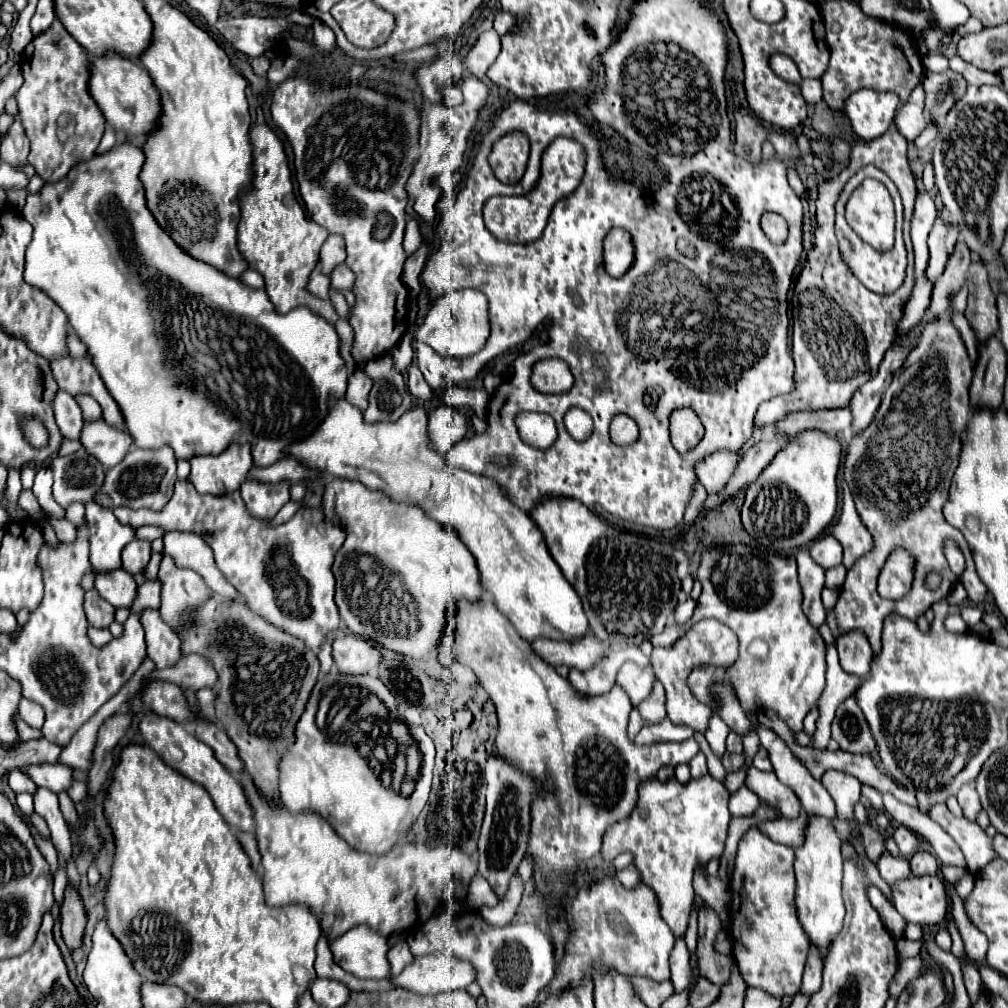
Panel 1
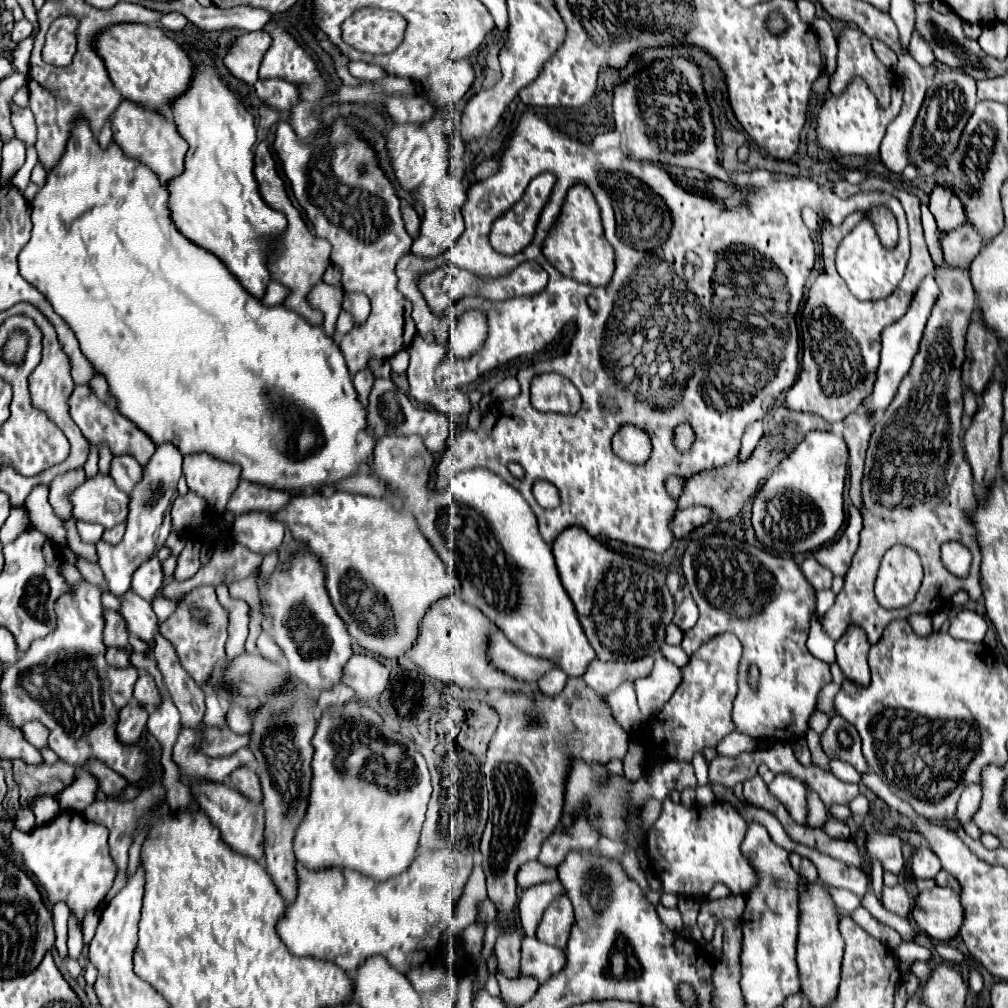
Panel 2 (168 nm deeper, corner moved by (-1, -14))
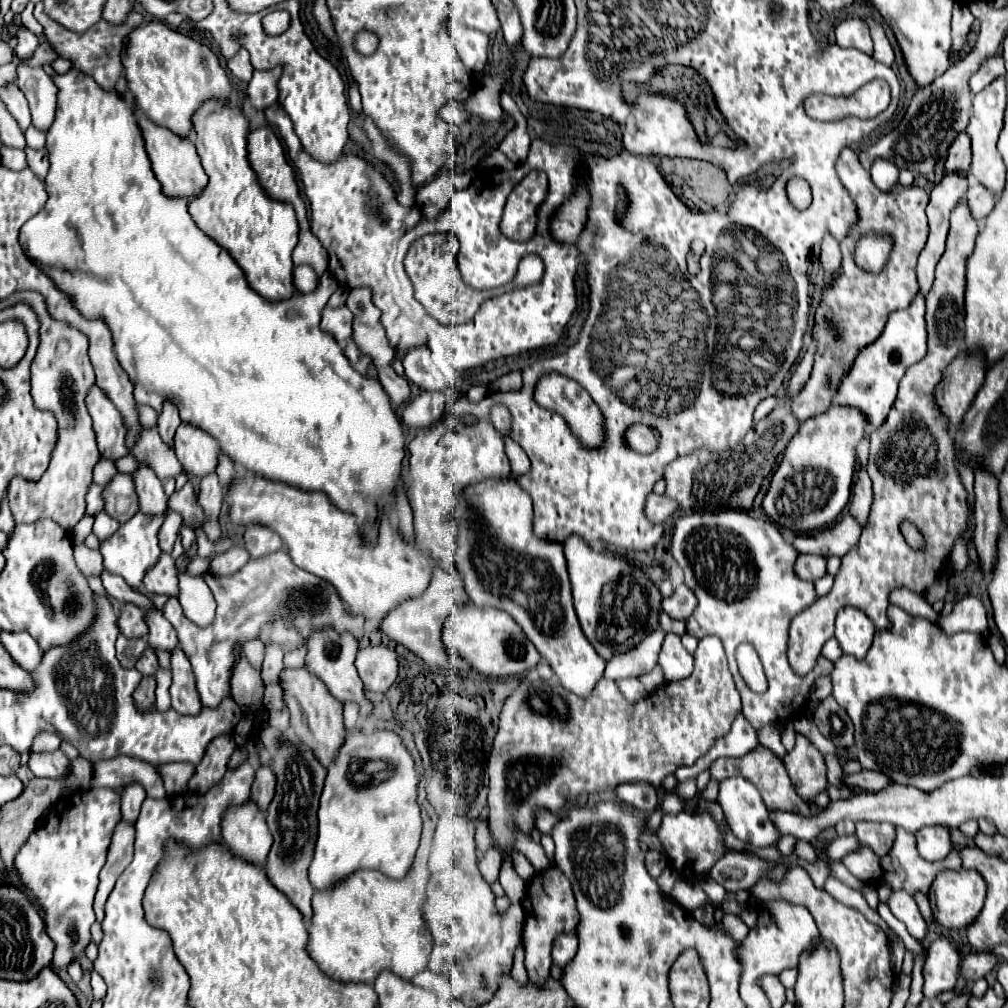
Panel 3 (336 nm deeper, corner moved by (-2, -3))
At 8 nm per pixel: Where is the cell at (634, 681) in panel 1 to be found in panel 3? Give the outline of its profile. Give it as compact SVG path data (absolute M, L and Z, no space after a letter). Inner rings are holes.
M673 633L665 635L661 653L659 653L659 667L663 671L665 683L685 679L693 671L693 655L685 651L681 639Z

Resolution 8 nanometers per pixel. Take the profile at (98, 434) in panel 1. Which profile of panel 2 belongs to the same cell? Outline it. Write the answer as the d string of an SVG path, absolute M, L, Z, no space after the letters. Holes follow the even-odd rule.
M118 456L112 460L110 476L118 484L118 488L122 488L122 492L130 494L134 486L142 480L142 466L130 456Z

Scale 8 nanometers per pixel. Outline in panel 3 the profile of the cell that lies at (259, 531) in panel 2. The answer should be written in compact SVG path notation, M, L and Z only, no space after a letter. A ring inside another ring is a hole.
M249 525L243 533L243 541L251 559L269 555L283 547L281 537L277 533L271 533L271 529L263 529L263 525Z

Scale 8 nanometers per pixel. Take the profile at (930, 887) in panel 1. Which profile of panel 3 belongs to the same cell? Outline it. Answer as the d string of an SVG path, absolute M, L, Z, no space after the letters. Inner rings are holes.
M941 871L937 879L931 885L931 907L933 907L933 919L943 925L945 929L965 929L975 921L979 915L979 909L983 907L985 899L985 881L975 871Z

